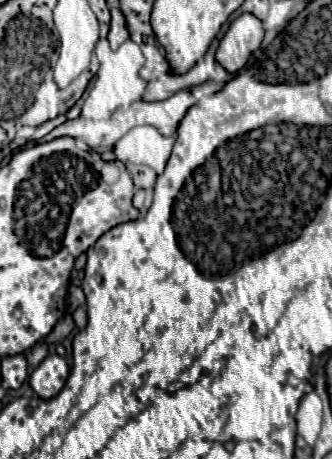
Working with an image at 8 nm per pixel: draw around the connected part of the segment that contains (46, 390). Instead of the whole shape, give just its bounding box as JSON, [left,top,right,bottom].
[30,355,68,399]

